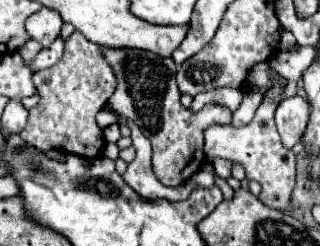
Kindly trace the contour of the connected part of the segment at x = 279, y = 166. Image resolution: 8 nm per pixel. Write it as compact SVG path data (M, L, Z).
M269 64L269 76L273 80L273 86L265 92L263 102L259 106L259 110L255 112L255 118L251 120L251 124L233 130L233 126L225 124L225 126L209 126L209 130L205 130L205 154L209 154L209 158L225 158L231 162L239 162L245 168L245 176L249 180L257 180L263 190L259 200L271 208L279 208L285 210L289 208L289 196L291 190L295 186L295 154L287 148L283 148L277 128L275 128L275 108L281 102L281 96L285 92L285 84L281 84L281 76L271 68Z

